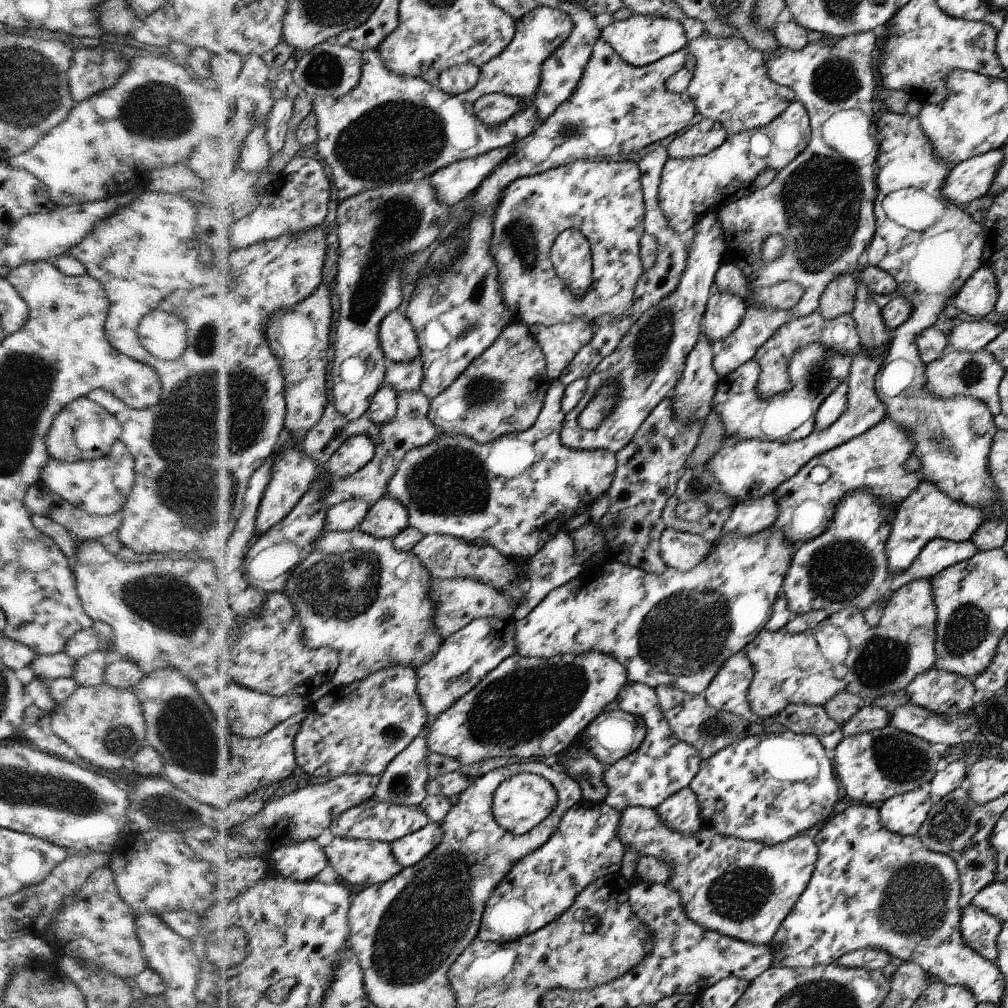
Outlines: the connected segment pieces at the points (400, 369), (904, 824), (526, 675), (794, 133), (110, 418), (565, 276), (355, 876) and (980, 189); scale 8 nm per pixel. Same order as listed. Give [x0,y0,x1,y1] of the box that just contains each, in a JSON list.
[[387,357,425,394],[880,784,932,835],[428,653,628,765],[658,100,812,234],[46,396,122,462],[550,228,593,296],[326,838,405,886],[945,148,1004,206]]

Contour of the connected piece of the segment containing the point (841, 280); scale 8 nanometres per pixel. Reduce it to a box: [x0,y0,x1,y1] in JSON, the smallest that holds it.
[819,274,857,320]

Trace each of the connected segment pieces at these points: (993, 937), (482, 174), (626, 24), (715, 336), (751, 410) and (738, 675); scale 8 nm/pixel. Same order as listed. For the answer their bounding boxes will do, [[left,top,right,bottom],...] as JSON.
[[961,902,1001,961],[430,147,512,207],[600,14,688,67],[703,284,747,348],[713,340,853,442],[702,651,764,723]]

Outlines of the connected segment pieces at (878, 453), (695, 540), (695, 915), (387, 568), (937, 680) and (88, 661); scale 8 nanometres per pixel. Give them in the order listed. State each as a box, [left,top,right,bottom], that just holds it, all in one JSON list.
[[771,416,921,550],[660,527,713,573],[620,807,820,946],[285,527,446,689],[905,668,977,716],[74,649,112,686]]

